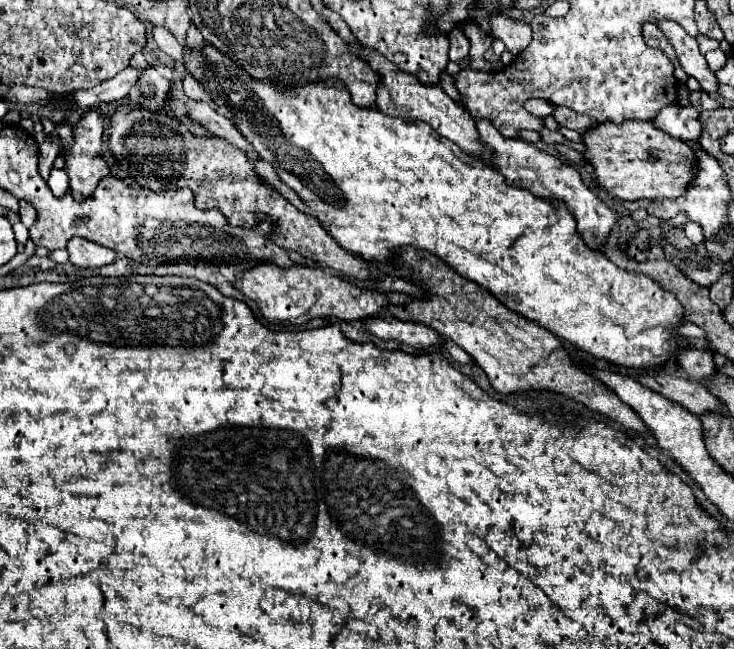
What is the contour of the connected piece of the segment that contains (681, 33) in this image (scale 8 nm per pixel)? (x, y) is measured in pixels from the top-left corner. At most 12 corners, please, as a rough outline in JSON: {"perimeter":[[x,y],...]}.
{"perimeter":[[662,21],[682,69],[696,77],[708,95],[718,91],[718,79],[678,23]]}

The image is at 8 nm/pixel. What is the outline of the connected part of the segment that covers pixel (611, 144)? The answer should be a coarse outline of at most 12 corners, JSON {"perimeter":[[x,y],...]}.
{"perimeter":[[652,121],[582,133],[596,183],[624,201],[676,199],[694,149]]}

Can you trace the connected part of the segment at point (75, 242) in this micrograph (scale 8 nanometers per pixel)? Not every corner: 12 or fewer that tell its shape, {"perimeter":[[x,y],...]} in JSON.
{"perimeter":[[82,237],[68,241],[70,263],[82,269],[110,265],[116,253]]}

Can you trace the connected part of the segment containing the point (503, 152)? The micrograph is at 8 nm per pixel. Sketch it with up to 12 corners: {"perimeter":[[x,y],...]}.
{"perimeter":[[486,119],[480,137],[510,185],[566,203],[582,241],[604,251],[620,213],[580,173]]}

